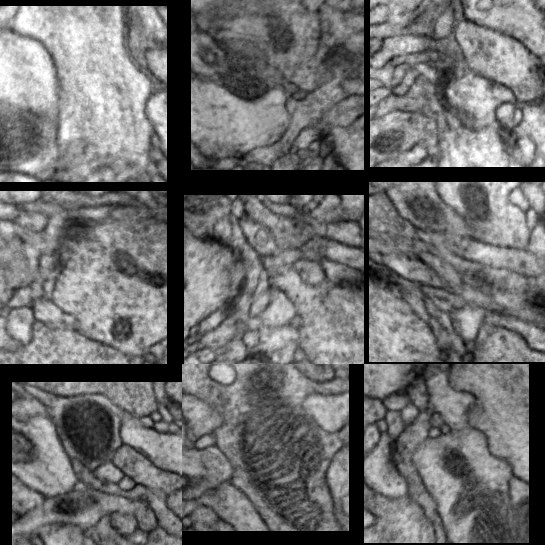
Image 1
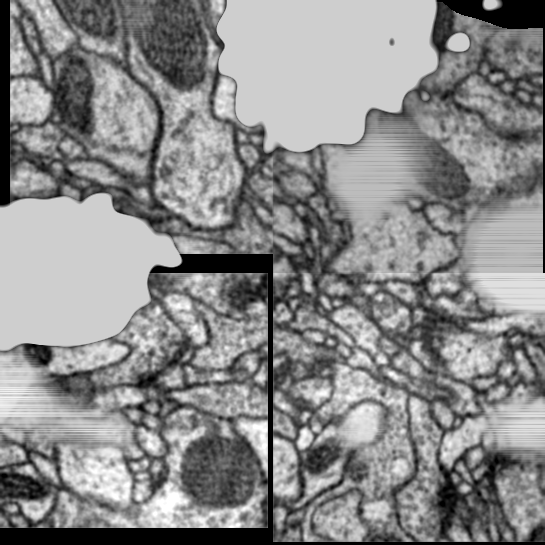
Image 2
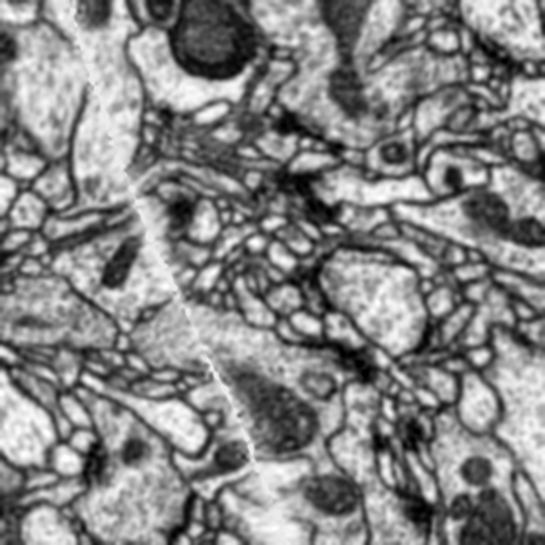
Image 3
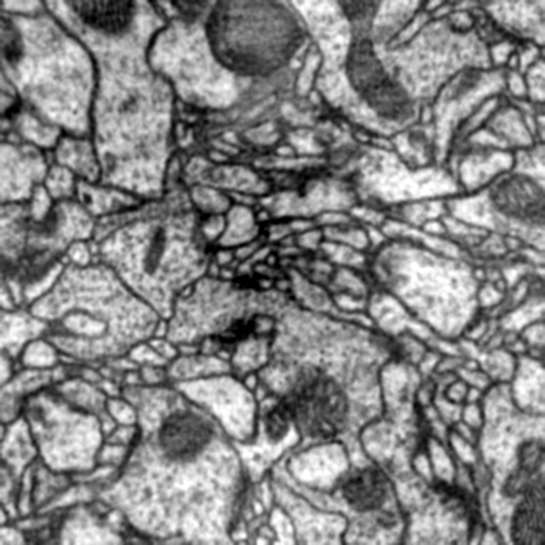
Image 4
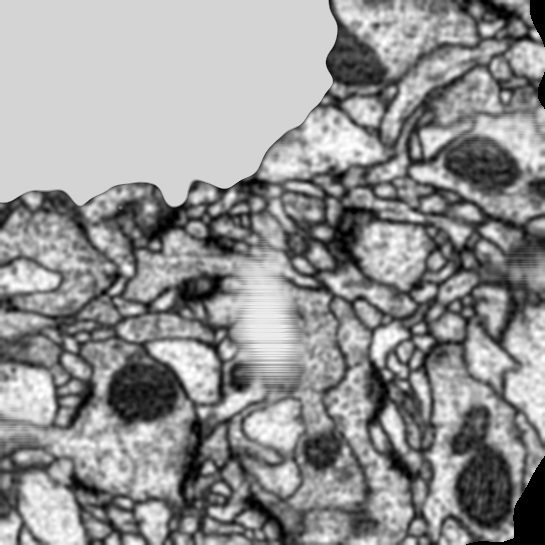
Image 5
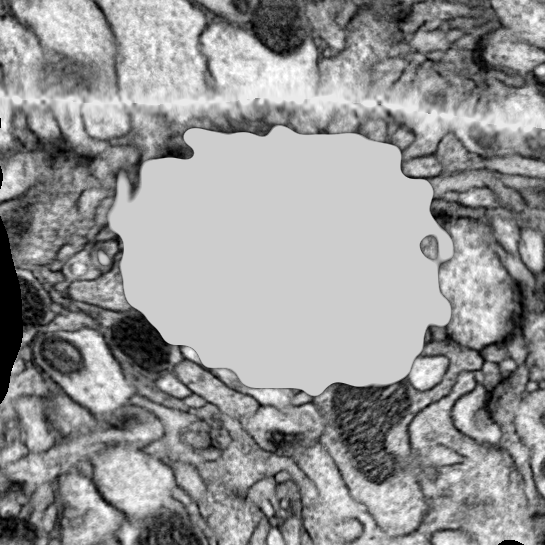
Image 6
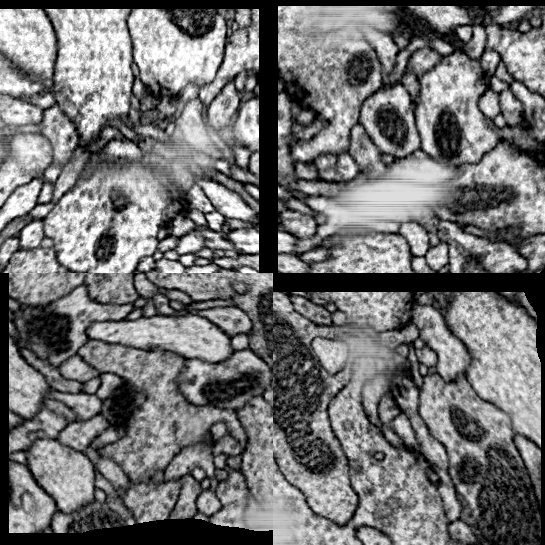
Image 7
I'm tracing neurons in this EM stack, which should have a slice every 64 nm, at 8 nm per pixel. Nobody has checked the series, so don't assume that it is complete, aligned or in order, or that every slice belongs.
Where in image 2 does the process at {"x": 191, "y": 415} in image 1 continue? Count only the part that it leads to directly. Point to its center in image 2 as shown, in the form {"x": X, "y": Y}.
{"x": 315, "y": 392}

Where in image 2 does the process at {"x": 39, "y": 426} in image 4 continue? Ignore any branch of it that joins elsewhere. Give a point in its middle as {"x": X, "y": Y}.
{"x": 96, "y": 472}

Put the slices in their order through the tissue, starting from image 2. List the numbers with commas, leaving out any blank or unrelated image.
2, 5, 4, 3, 7, 6, 1

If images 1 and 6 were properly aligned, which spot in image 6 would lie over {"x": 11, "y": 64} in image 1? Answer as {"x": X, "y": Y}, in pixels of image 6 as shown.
{"x": 58, "y": 13}

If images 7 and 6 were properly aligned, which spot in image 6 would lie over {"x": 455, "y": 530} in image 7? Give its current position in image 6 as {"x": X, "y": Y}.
{"x": 530, "y": 525}

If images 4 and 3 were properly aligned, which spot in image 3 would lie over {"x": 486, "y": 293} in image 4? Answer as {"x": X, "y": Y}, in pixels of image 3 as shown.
{"x": 438, "y": 305}

